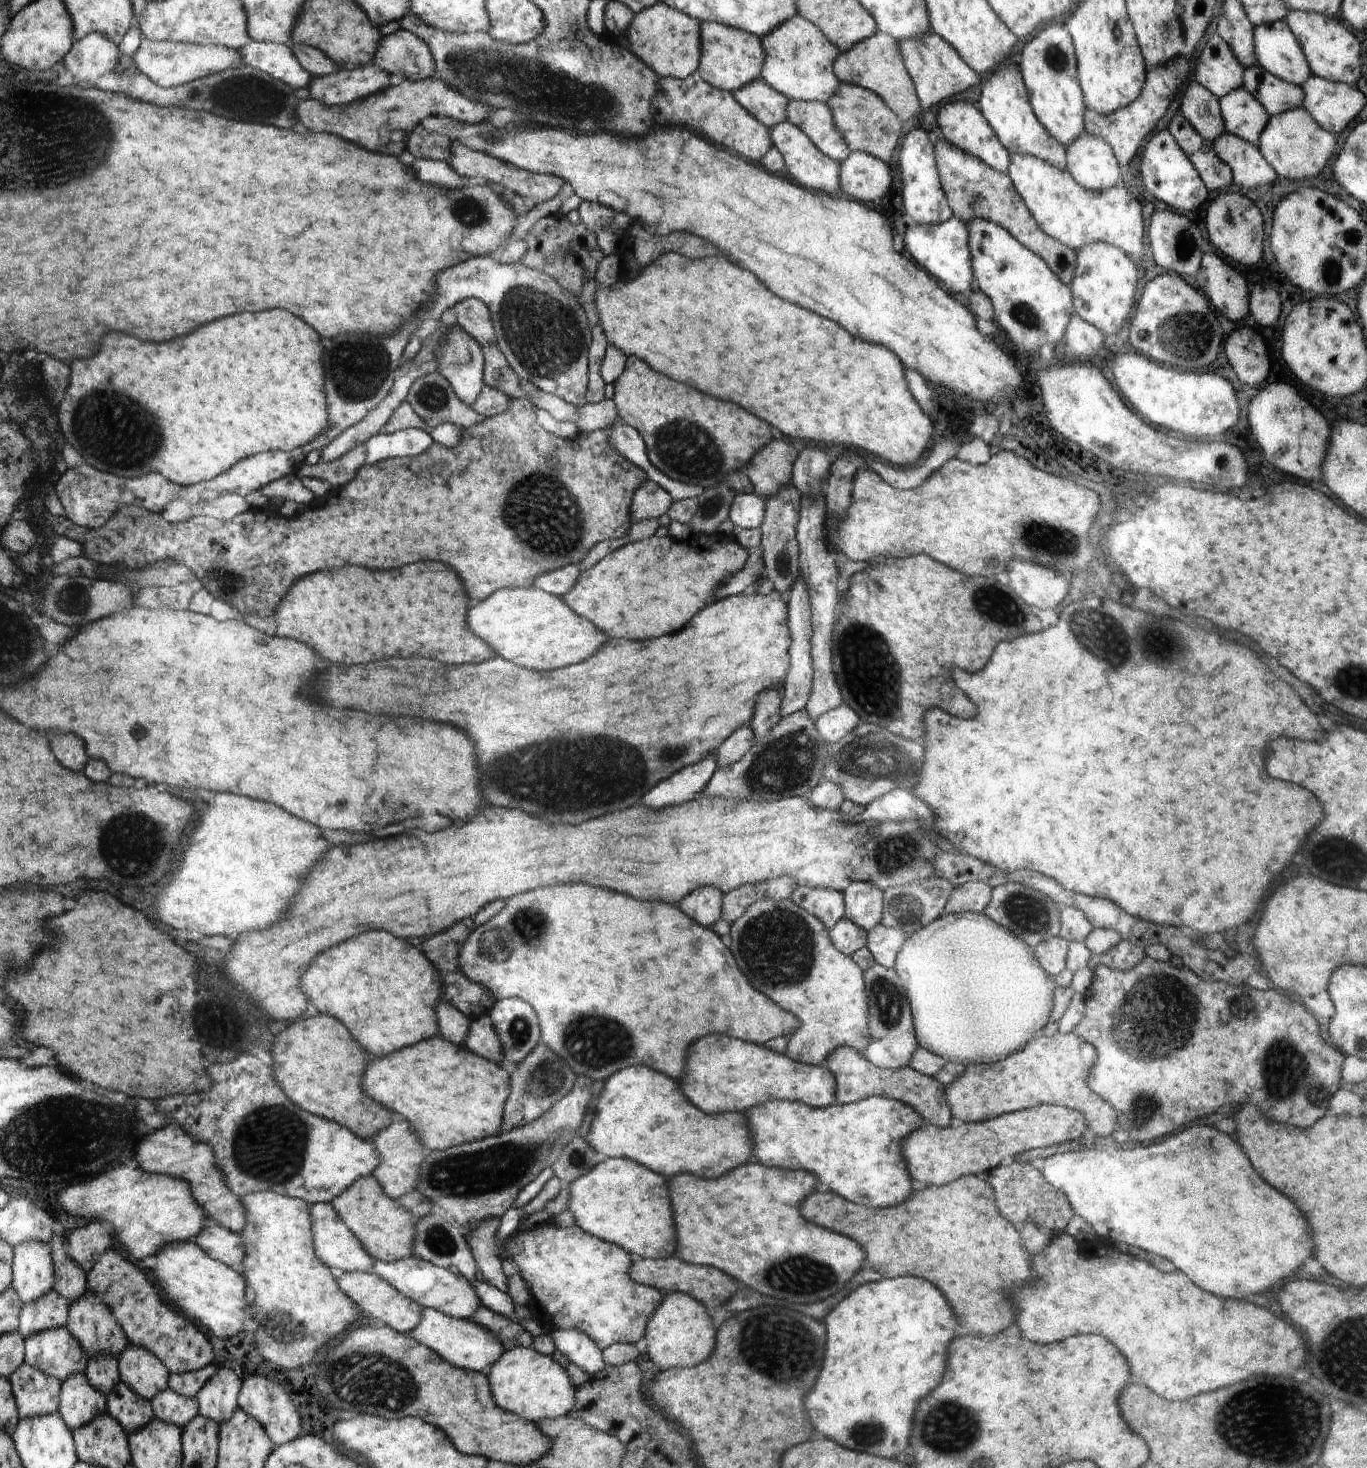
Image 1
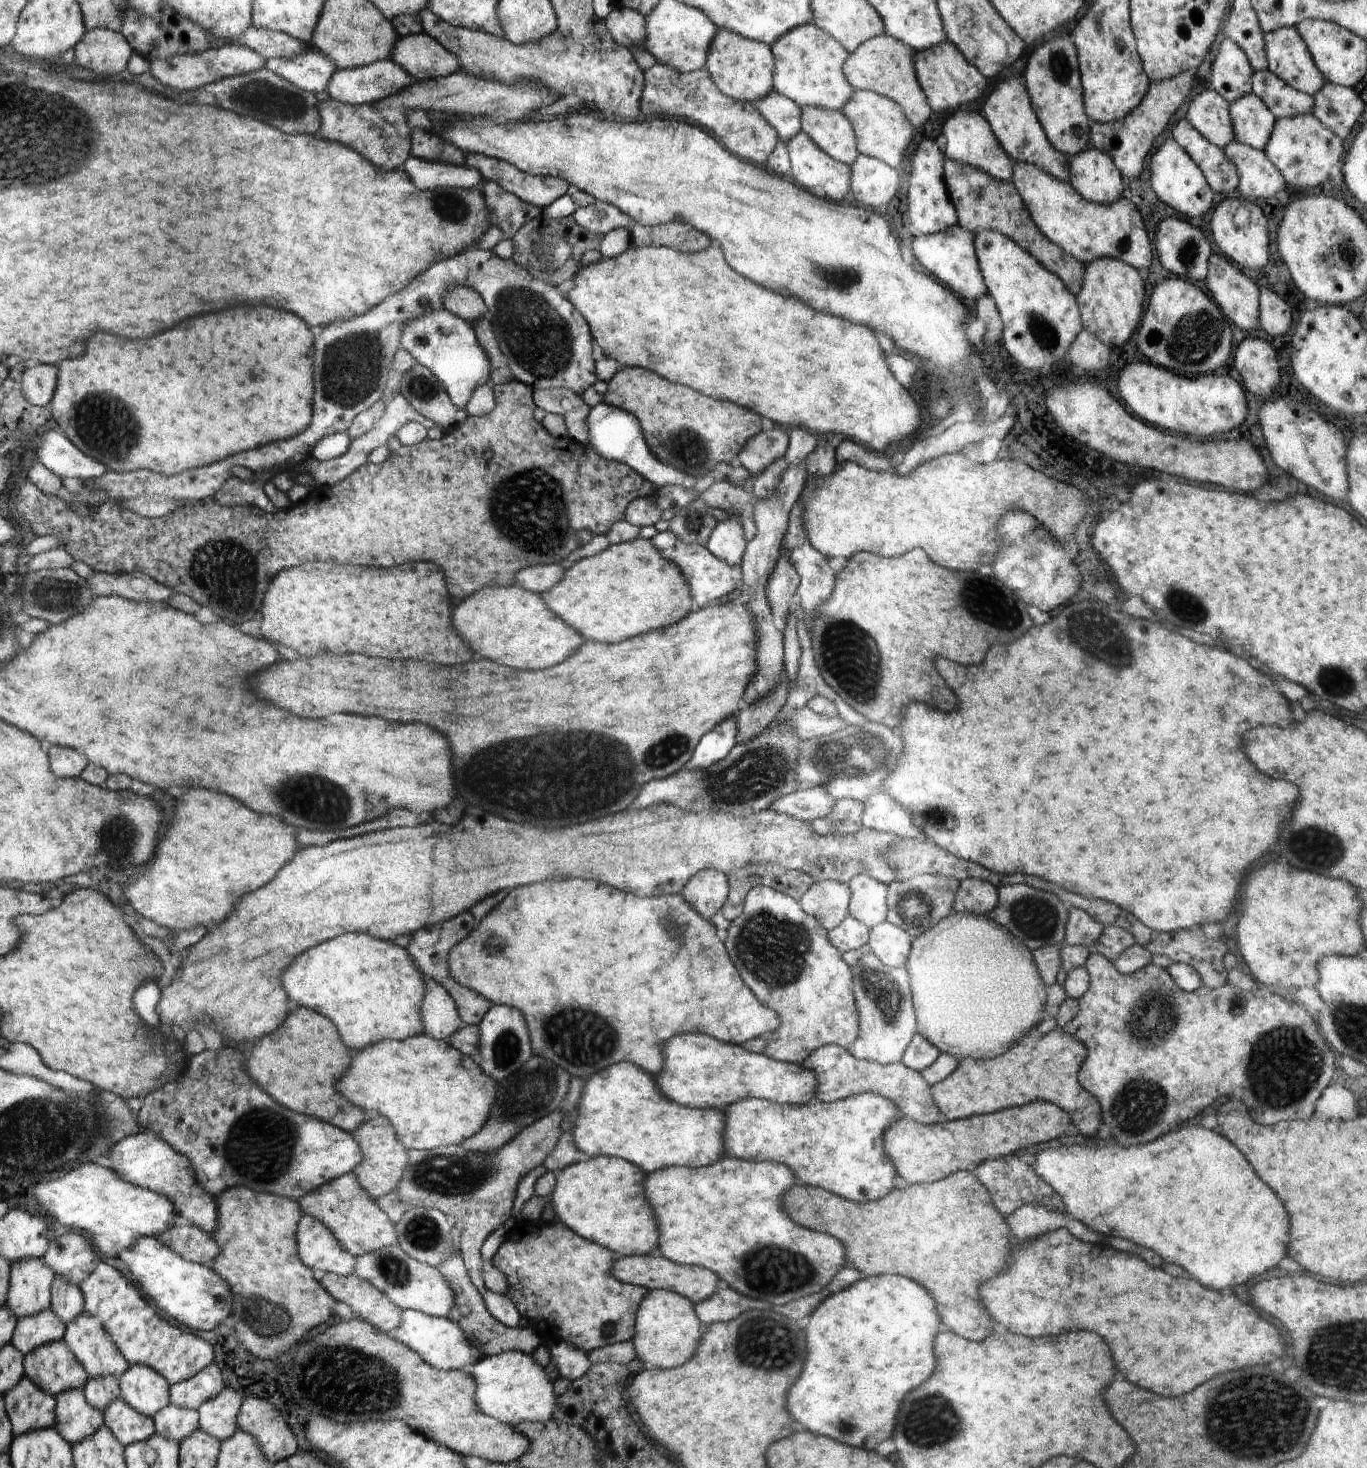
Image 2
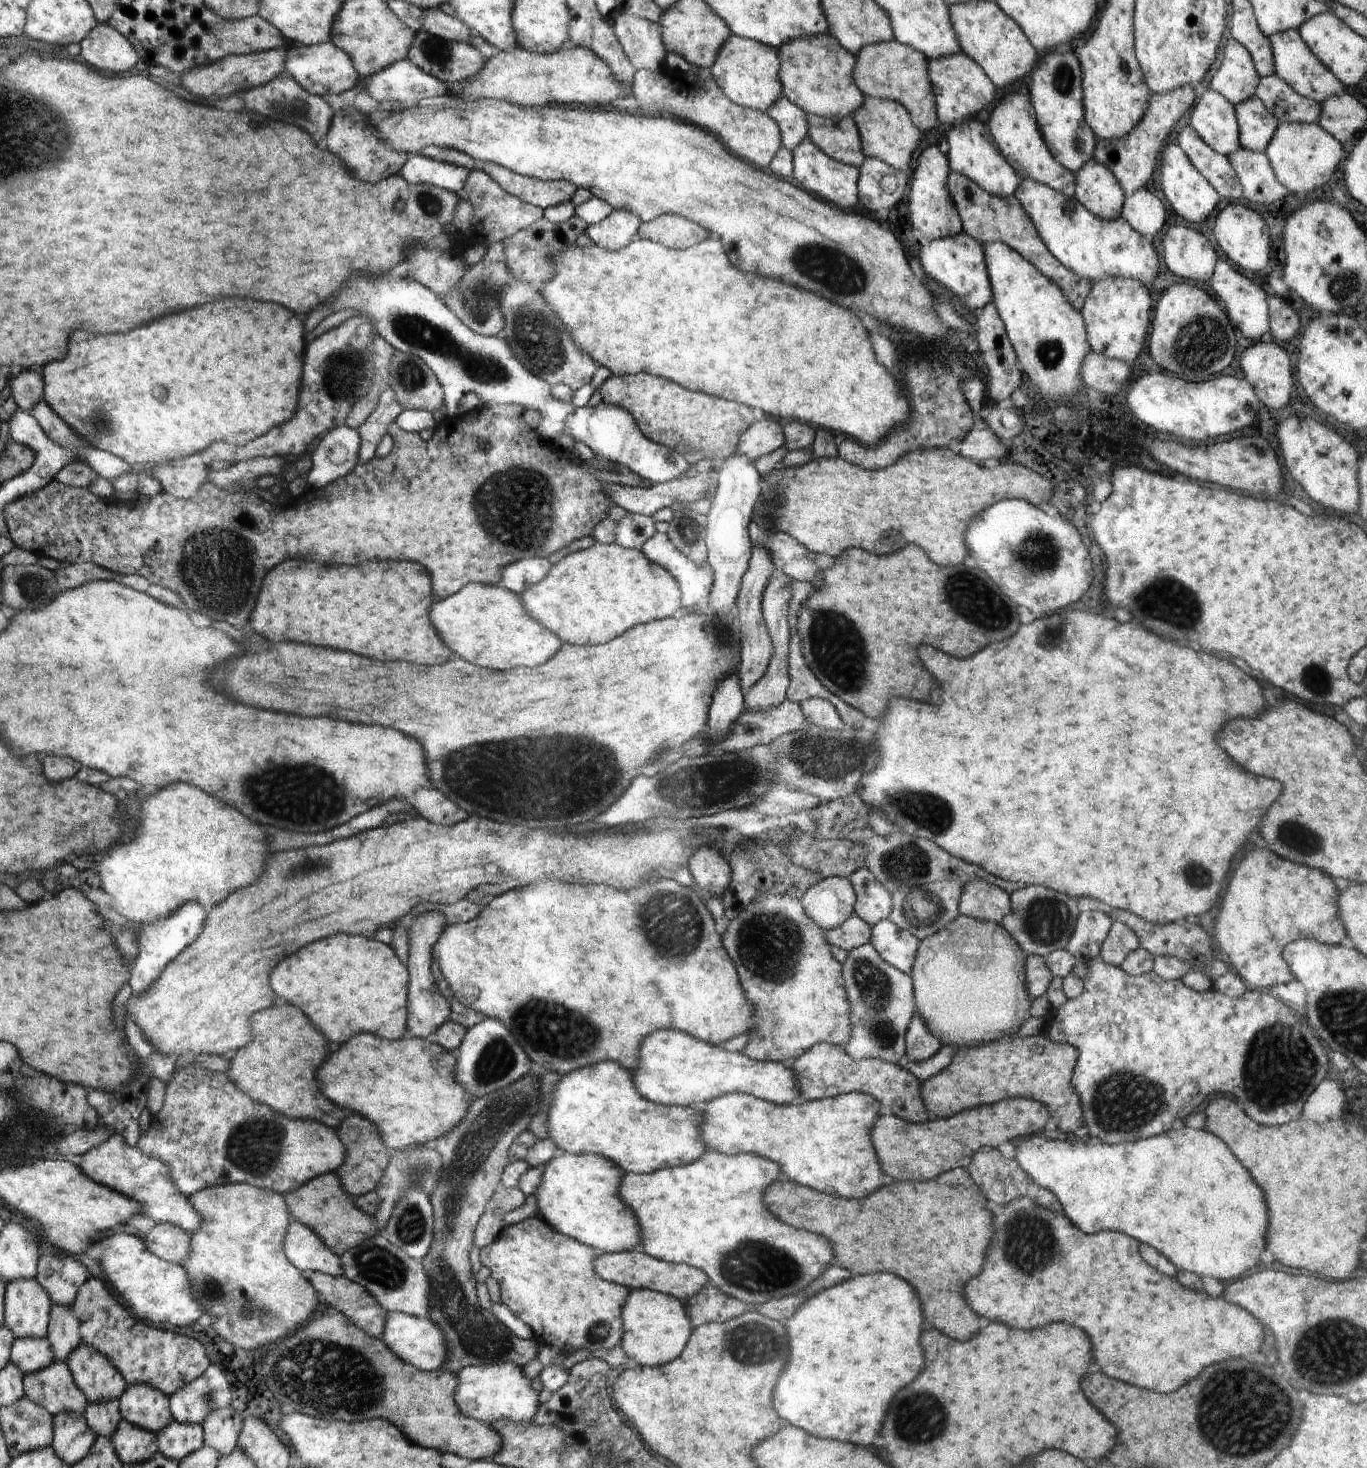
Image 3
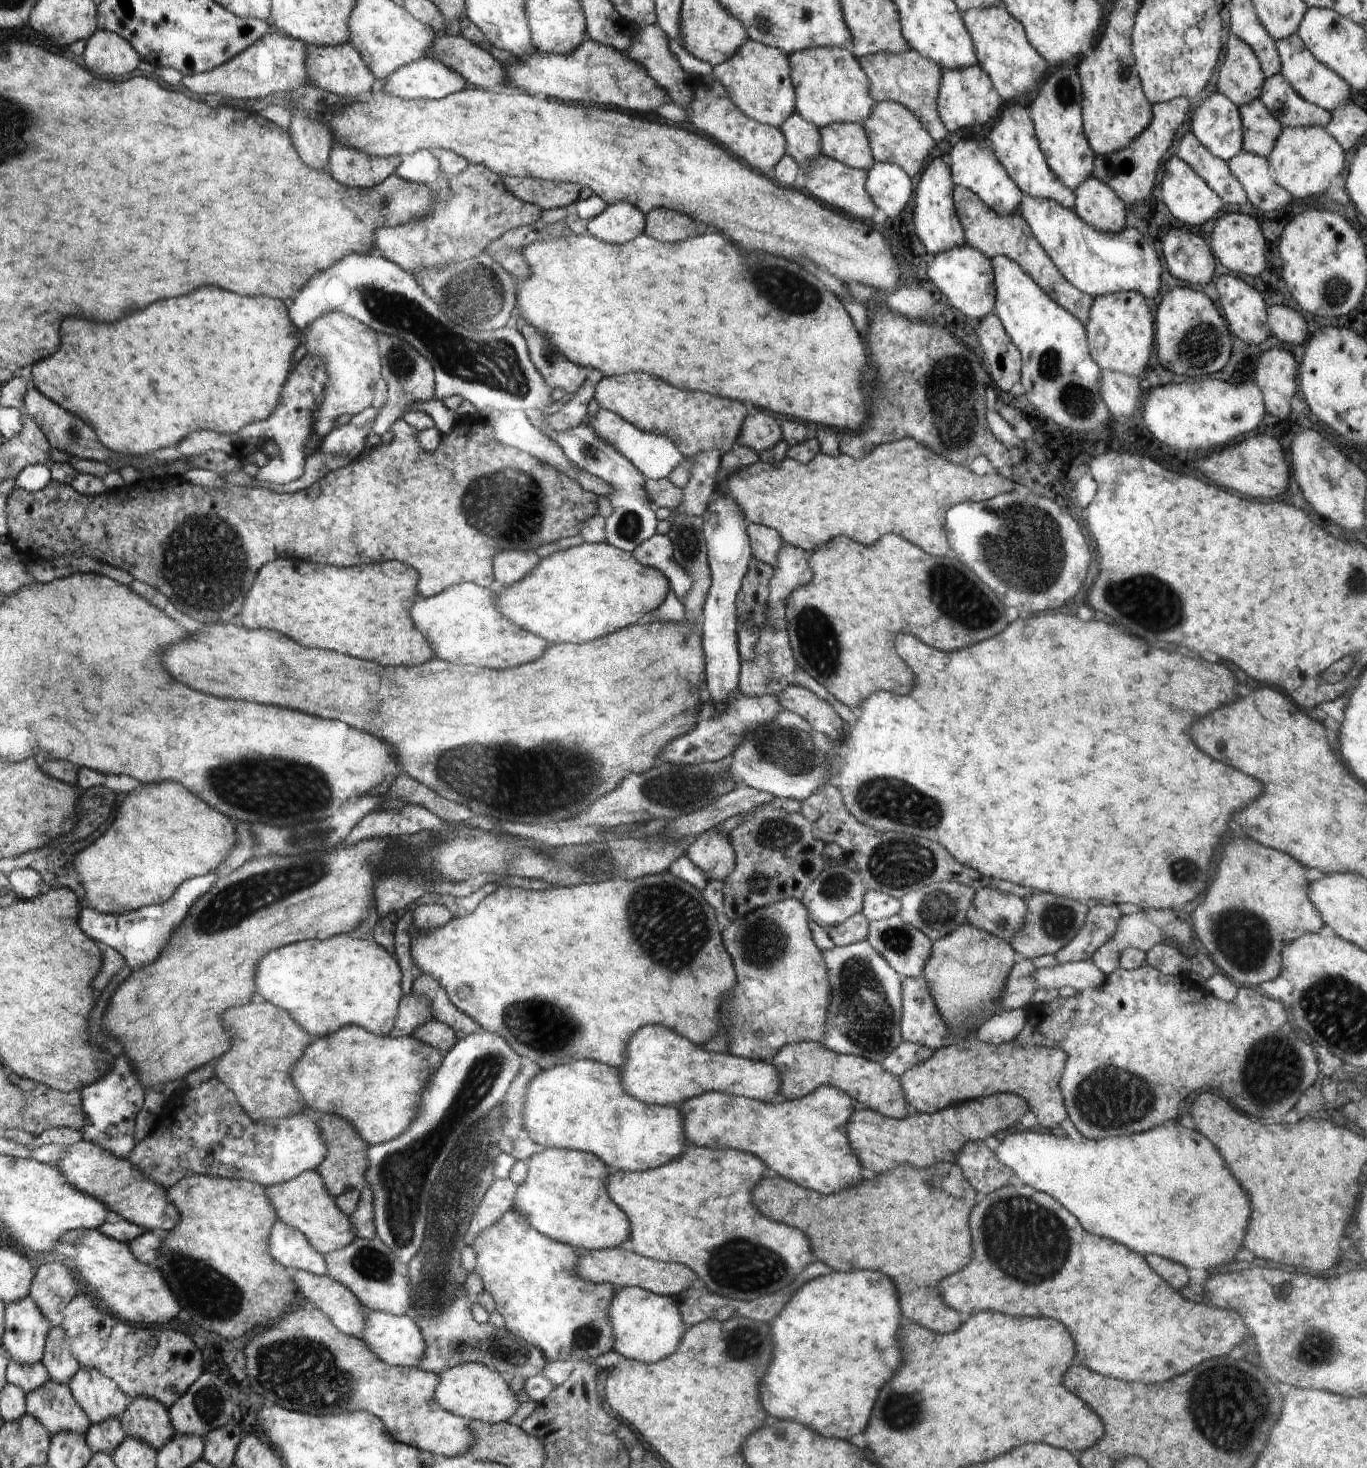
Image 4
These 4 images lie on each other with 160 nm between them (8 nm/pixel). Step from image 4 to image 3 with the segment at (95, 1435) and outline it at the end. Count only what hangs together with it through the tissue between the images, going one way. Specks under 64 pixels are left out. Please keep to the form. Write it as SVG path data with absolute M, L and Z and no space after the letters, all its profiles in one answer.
M109 1400L106 1403L89 1403L86 1411L82 1412L97 1436L105 1436L111 1440L120 1426L121 1409L118 1401Z

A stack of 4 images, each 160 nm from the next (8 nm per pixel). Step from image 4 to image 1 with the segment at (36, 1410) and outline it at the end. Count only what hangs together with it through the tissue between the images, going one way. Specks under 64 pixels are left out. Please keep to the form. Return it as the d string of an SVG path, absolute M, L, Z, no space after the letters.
M59 1326L43 1330L41 1333L32 1333L24 1338L25 1359L24 1363L35 1369L40 1369L43 1373L59 1378L61 1381L70 1375L84 1373L89 1364L90 1354L86 1352L81 1341L70 1332L69 1328Z

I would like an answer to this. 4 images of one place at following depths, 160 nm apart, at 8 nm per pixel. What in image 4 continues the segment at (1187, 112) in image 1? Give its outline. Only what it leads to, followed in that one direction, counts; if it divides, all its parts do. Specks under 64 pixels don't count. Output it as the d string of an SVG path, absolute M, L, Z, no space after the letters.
M1215 90L1192 112L1191 132L1210 152L1228 162L1243 149L1239 107Z

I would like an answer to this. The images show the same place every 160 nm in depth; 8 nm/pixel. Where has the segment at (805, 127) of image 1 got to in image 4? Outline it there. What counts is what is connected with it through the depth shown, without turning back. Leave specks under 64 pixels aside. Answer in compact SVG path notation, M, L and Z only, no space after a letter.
M832 123L818 130L823 155L863 171L869 171L876 163L860 123Z

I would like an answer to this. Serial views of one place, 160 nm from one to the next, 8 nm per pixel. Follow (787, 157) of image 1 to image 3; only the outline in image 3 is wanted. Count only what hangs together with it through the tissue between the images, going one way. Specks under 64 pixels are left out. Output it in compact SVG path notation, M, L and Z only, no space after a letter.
M808 137L793 150L793 177L804 190L818 194L820 198L842 210L855 210L859 204L859 168L841 163L822 152Z

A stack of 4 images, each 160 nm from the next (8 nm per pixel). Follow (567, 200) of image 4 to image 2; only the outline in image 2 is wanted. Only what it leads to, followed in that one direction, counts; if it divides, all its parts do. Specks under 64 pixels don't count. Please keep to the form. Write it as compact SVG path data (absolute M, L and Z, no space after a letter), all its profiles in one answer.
M466 153L465 165L481 174L484 181L494 181L528 204L544 210L566 195L569 181L553 176L525 173L513 164L480 153Z

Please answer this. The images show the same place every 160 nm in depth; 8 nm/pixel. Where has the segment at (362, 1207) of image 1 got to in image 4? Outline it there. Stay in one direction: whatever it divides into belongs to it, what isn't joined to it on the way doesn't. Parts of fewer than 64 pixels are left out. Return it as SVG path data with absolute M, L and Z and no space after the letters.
M306 1171L296 1179L284 1184L265 1187L270 1202L278 1210L280 1220L305 1233L309 1243L324 1256L338 1249L348 1247L357 1238L356 1229L350 1217L338 1208L336 1198L326 1188L325 1181L316 1171Z

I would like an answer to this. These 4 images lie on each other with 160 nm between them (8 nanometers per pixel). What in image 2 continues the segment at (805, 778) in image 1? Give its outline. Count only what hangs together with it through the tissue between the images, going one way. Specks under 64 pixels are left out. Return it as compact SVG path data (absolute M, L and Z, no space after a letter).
M795 594L791 598L791 608L792 613L795 614L797 618L797 635L801 646L801 657L799 660L799 669L797 672L797 677L795 680L795 685L793 689L787 694L787 699L782 710L780 710L778 716L769 724L765 731L762 731L758 736L755 736L750 742L746 744L736 743L732 750L728 753L726 758L719 760L718 762L712 763L708 768L698 769L694 768L692 770L687 767L682 768L677 773L672 776L666 777L665 779L654 779L646 786L642 787L640 794L638 794L638 800L634 800L634 804L630 806L630 810L638 810L638 808L643 809L650 807L656 803L670 803L678 808L685 809L688 812L700 813L708 811L726 811L730 814L736 815L737 817L745 817L761 810L768 809L769 806L781 796L789 795L793 793L796 789L800 788L799 782L795 778L795 770L797 764L799 763L799 754L801 744L804 740L794 732L790 727L785 727L784 723L794 711L804 708L807 706L807 702L816 695L821 695L834 702L837 708L837 715L840 716L847 724L854 726L862 726L866 722L866 718L862 714L858 714L852 706L848 706L828 684L822 678L818 667L815 665L815 660L812 654L811 636L809 635L809 630L805 625L805 614L801 609L800 597Z

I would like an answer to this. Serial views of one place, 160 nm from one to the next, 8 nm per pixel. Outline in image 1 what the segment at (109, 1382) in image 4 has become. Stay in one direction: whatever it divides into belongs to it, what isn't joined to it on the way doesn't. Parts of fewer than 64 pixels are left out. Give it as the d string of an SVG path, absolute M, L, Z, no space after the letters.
M88 1290L79 1299L70 1302L66 1326L81 1341L90 1356L114 1355L118 1358L130 1346L129 1339L112 1309L96 1293Z

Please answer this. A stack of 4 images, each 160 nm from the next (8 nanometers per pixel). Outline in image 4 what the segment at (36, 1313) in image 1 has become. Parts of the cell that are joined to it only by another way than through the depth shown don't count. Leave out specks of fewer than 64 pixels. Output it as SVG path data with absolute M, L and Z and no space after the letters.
M11 1359L5 1377L8 1383L19 1386L26 1394L42 1386L49 1379L49 1374L42 1360L37 1363L22 1364Z

